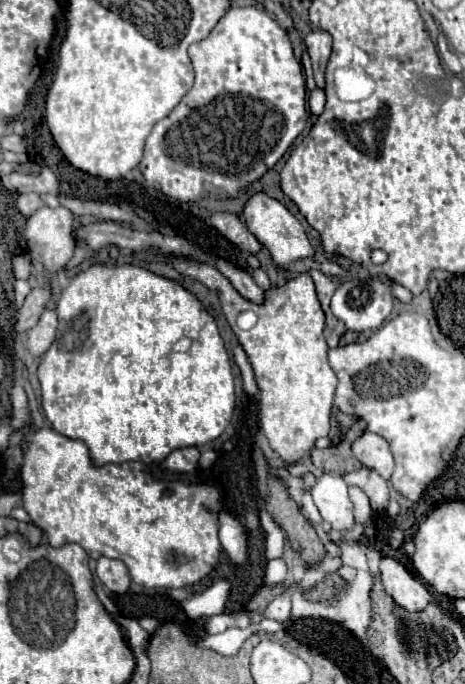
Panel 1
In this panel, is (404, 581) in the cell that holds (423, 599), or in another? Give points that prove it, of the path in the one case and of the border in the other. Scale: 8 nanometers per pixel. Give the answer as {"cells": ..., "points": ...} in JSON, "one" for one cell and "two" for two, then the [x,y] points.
{"cells":"one","points":[[417,586]]}

